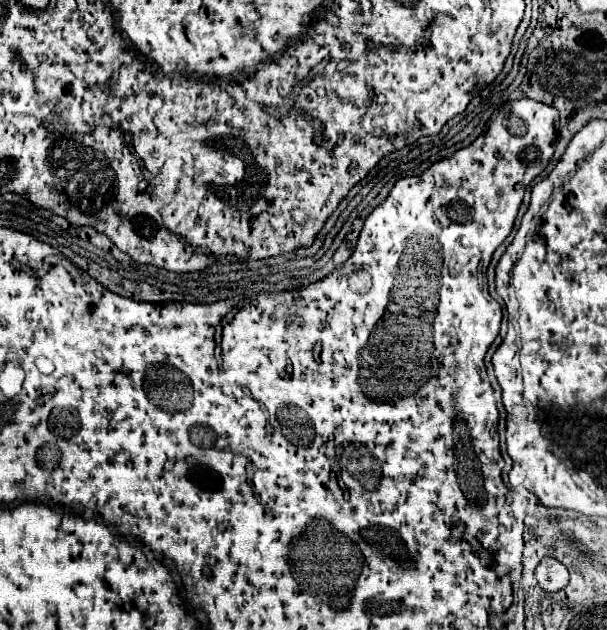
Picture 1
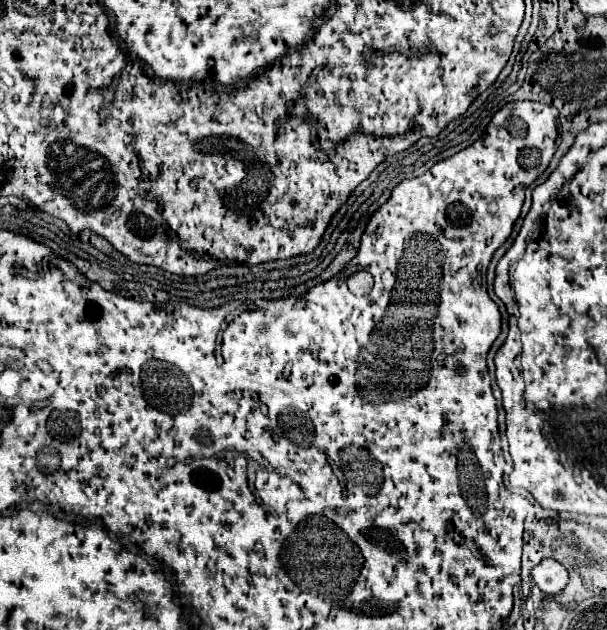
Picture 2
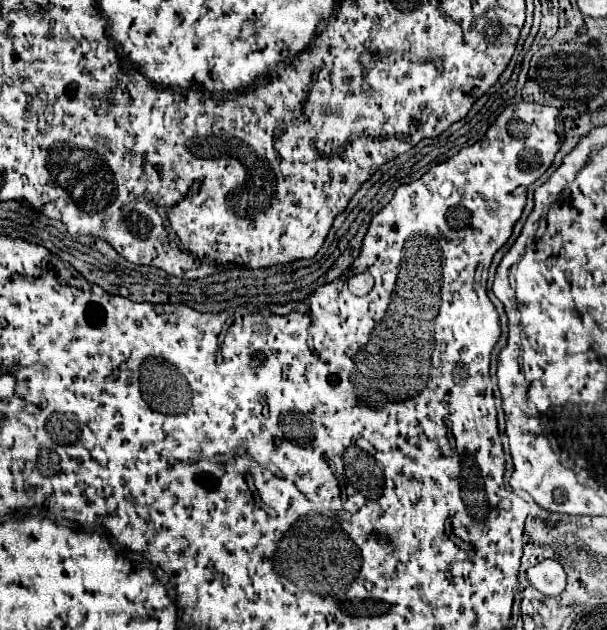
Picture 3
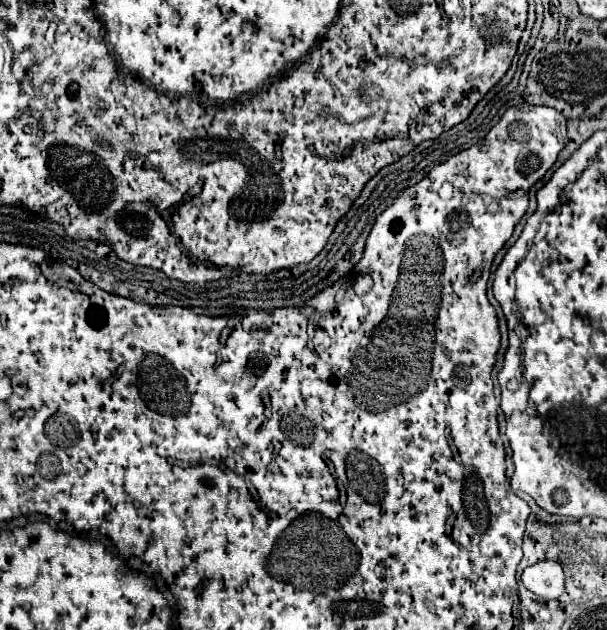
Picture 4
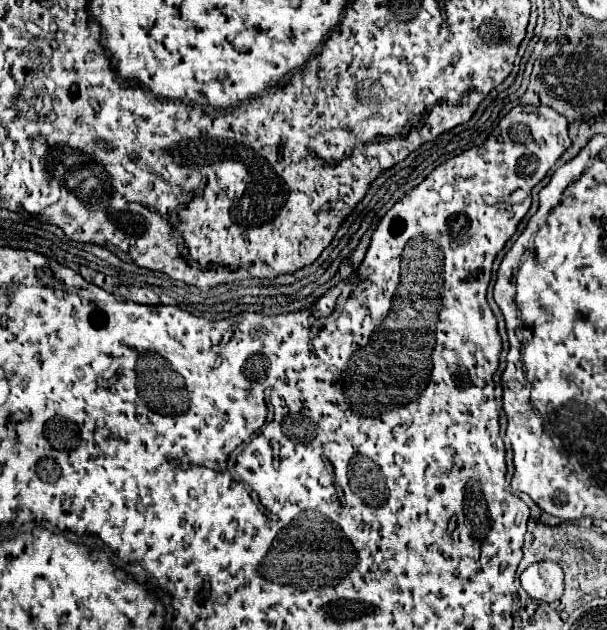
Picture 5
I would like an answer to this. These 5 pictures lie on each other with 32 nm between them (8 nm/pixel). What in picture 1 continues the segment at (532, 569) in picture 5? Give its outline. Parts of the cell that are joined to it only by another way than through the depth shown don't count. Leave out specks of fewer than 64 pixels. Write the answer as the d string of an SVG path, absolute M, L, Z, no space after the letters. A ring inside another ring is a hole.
M542 558L536 566L536 580L548 592L558 592L568 584L568 570L556 558Z

